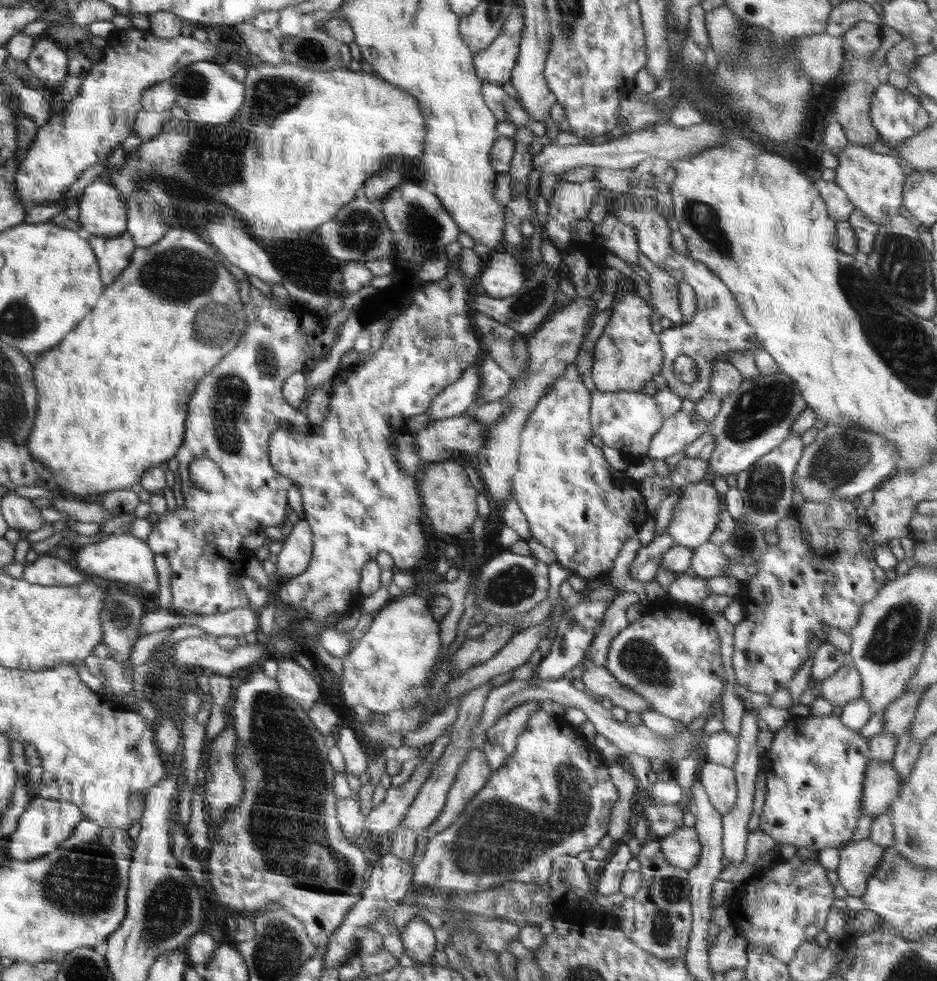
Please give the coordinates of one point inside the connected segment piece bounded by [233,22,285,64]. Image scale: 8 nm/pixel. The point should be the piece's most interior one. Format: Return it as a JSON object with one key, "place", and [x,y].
{"place":[266,45]}

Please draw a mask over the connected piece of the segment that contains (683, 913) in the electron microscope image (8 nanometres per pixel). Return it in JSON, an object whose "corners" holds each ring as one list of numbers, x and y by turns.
{"corners":[[651,836,642,843,636,860,641,864,643,881,639,891,633,897,624,899,620,906,624,919,619,926,628,940,659,960,685,955,693,924,688,871,672,866,666,860,661,849,661,839]]}

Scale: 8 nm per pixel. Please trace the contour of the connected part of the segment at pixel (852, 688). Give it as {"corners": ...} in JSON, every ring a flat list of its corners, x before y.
{"corners":[[851,662,841,666,832,676,825,678,819,686,821,697,834,707,844,707,851,700,862,696,861,676]]}

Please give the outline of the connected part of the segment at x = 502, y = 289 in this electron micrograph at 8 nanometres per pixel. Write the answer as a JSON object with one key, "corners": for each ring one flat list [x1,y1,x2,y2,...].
{"corners":[[502,250,495,253,476,282,484,287,489,297,506,298,523,287,527,275,516,255]]}

